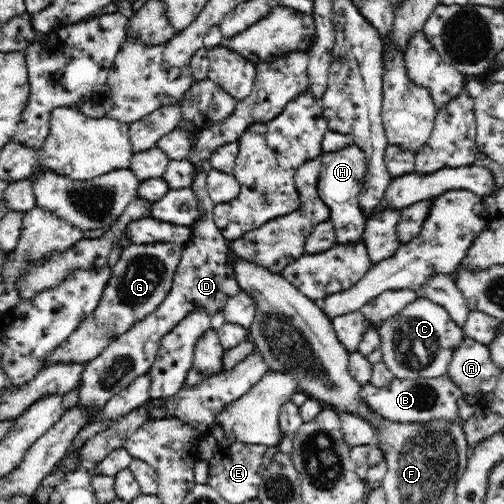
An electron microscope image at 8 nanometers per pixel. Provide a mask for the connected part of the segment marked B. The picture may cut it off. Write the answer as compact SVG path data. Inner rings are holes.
M442 374L439 378L416 378L416 380L394 380L384 388L374 387L367 383L362 385L362 401L372 409L378 417L390 422L404 424L427 423L430 421L462 422L459 416L459 398L463 396L460 388L450 379L450 375Z

